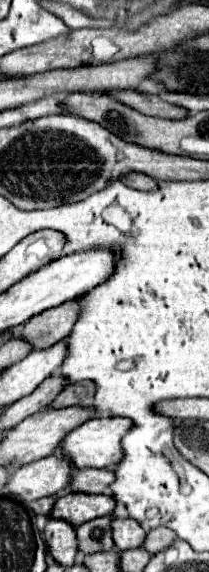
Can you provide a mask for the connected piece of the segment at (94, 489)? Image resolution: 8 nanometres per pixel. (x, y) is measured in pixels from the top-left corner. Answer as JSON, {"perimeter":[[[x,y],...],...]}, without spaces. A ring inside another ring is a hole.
{"perimeter":[[[74,469],[70,479],[70,491],[74,493],[106,493],[106,485],[114,481],[114,473],[110,469]]]}

